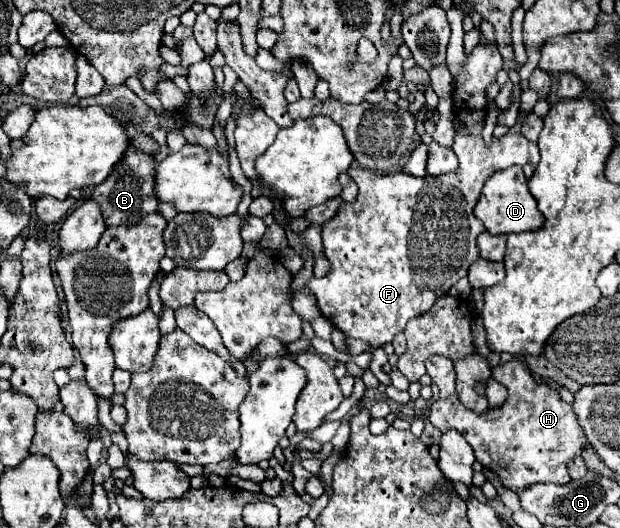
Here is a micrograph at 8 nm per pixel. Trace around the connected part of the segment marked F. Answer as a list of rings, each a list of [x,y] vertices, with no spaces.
[[[460,22],[452,24],[452,36],[448,44],[446,64],[454,78],[452,100],[456,108],[456,120],[460,120],[464,126],[462,132],[456,132],[454,144],[452,144],[460,160],[458,170],[442,176],[414,178],[404,172],[380,174],[380,172],[372,172],[352,164],[348,174],[358,184],[358,190],[360,190],[358,200],[354,204],[342,204],[338,216],[322,225],[322,244],[324,255],[330,262],[330,270],[322,278],[312,278],[308,282],[308,290],[316,296],[322,316],[326,316],[346,336],[368,342],[370,348],[380,348],[386,342],[392,342],[396,334],[404,332],[410,318],[416,318],[428,312],[434,306],[434,302],[454,286],[454,282],[458,282],[468,274],[468,266],[480,254],[476,246],[476,238],[478,234],[484,232],[482,222],[474,216],[472,210],[490,174],[494,174],[496,170],[504,170],[512,164],[518,164],[522,166],[524,174],[530,178],[538,166],[538,160],[540,160],[538,146],[526,140],[522,134],[504,134],[500,138],[492,138],[490,146],[482,138],[486,106],[488,106],[486,88],[496,80],[496,74],[502,68],[502,56],[496,48],[492,24],[480,22],[480,32],[484,42],[480,42],[470,52],[470,56],[464,54],[464,44],[462,44],[464,30],[460,30]]]

